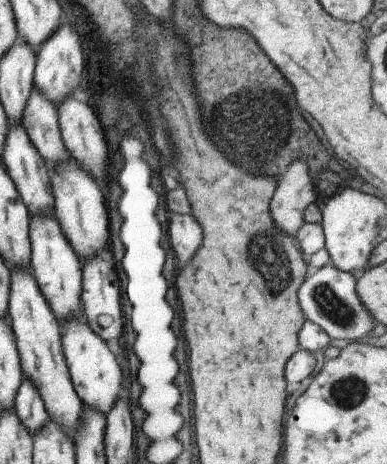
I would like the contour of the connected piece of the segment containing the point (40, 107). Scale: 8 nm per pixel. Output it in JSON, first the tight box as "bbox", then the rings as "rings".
{"bbox":[23,85,70,166],"rings":[[[35,85],[23,112],[23,126],[47,166],[59,166],[70,159],[70,153],[61,138],[58,112],[53,102],[45,98]]]}

